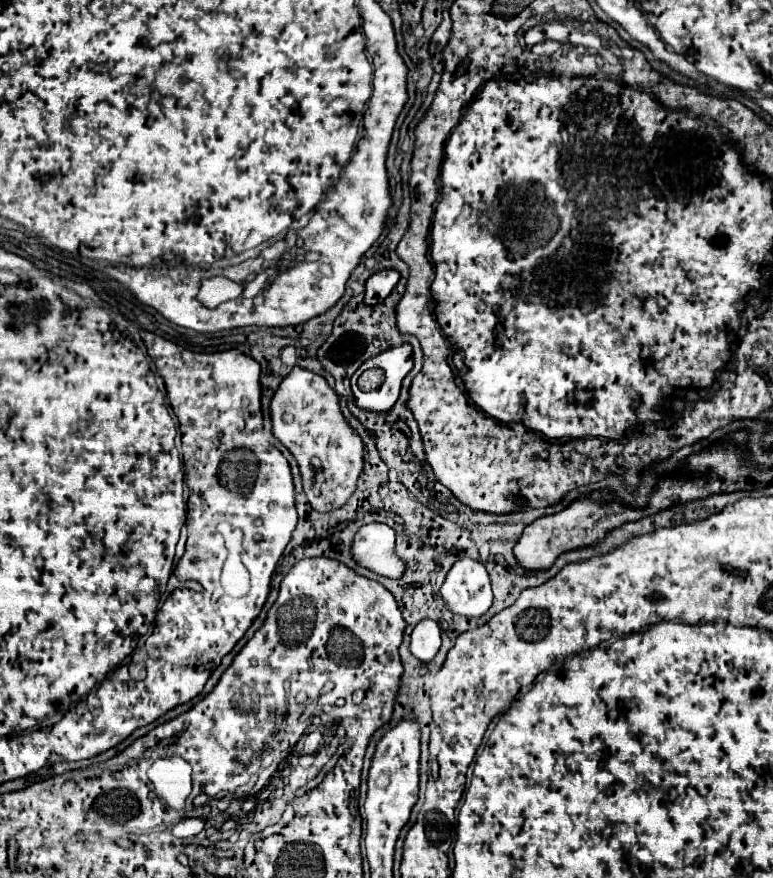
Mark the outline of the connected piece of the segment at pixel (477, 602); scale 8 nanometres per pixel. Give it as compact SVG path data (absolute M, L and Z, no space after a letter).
M471 558L457 560L441 586L441 596L451 600L451 608L461 616L483 616L493 602L485 566Z

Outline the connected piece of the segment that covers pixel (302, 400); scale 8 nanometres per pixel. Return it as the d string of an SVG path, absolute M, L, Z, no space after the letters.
M293 368L271 400L271 422L275 438L283 442L299 462L309 504L323 514L335 506L341 508L353 494L363 470L363 442L343 418L339 396L327 380L309 370Z

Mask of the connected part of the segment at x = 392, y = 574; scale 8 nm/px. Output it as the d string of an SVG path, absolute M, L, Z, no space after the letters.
M367 524L353 538L351 554L359 566L385 578L401 578L405 562L395 554L396 534L387 524Z

